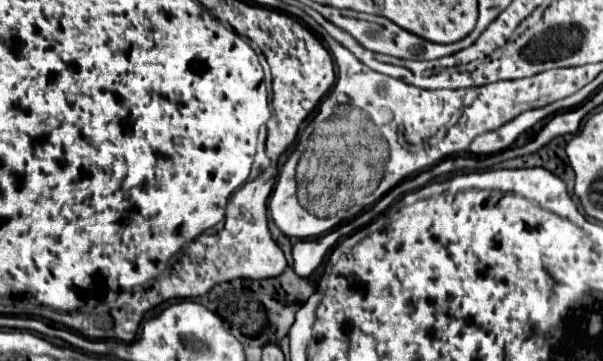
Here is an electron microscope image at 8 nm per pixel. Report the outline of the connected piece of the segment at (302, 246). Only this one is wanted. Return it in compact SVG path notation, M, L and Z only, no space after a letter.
M351 224L347 226L339 226L337 230L321 236L321 238L313 238L313 240L299 240L293 244L293 270L299 276L311 276L323 262L325 254L347 234L351 234L353 228Z

